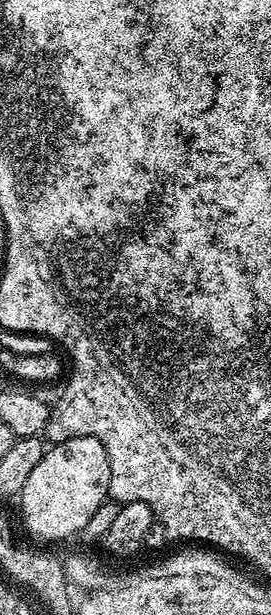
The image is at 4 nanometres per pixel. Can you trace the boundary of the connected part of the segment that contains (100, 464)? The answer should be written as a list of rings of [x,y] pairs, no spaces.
[[[74,437],[61,443],[53,443],[47,448],[38,461],[38,466],[30,472],[26,485],[22,485],[18,496],[20,502],[20,519],[24,527],[36,539],[68,539],[72,534],[83,532],[86,521],[98,505],[102,505],[108,498],[110,485],[110,457],[102,445],[94,437]]]

